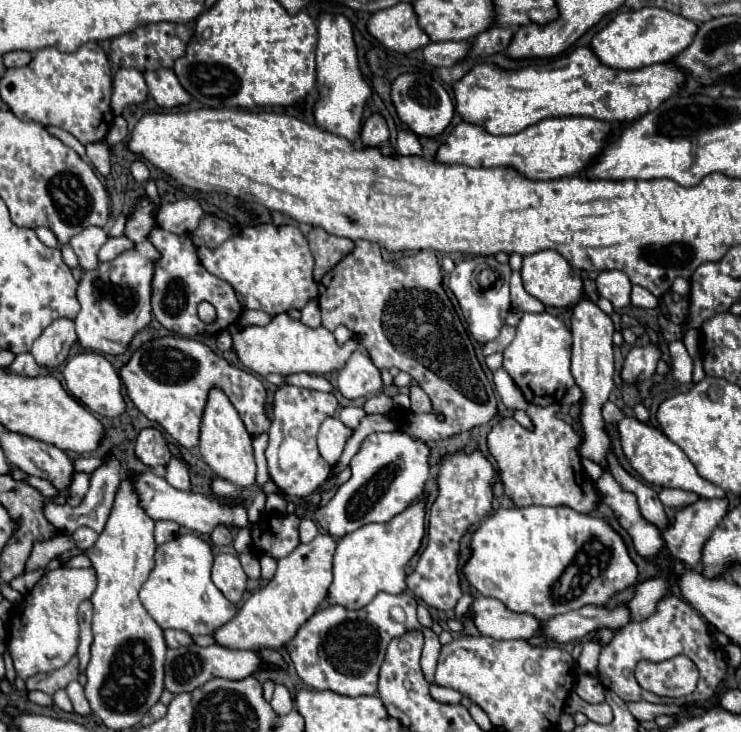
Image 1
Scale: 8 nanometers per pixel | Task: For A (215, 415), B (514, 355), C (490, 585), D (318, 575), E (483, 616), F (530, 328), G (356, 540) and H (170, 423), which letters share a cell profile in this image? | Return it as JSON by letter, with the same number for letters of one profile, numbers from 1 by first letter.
{"A":1,"B":2,"C":3,"D":4,"E":5,"F":2,"G":6,"H":7}

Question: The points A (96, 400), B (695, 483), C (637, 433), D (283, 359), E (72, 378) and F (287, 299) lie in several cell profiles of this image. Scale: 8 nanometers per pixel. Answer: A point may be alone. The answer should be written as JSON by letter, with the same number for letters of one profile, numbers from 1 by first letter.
{"A":1,"B":2,"C":2,"D":3,"E":1,"F":4}

